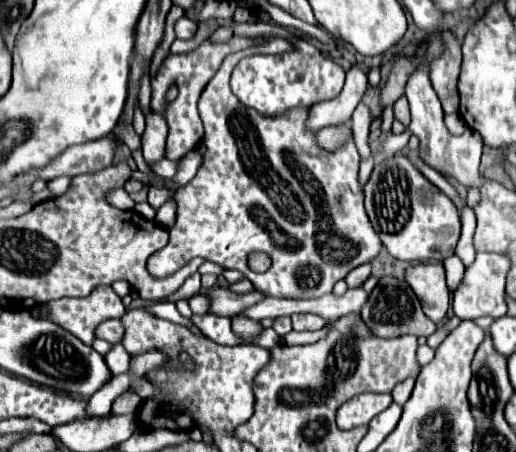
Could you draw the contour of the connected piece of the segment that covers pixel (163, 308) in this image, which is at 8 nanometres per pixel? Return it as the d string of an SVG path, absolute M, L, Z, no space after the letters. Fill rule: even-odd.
M153 302L147 306L147 310L151 310L155 316L161 316L161 318L167 318L171 322L179 322L183 326L189 326L191 320L189 318L183 318L179 314L177 308L175 308L175 302Z

